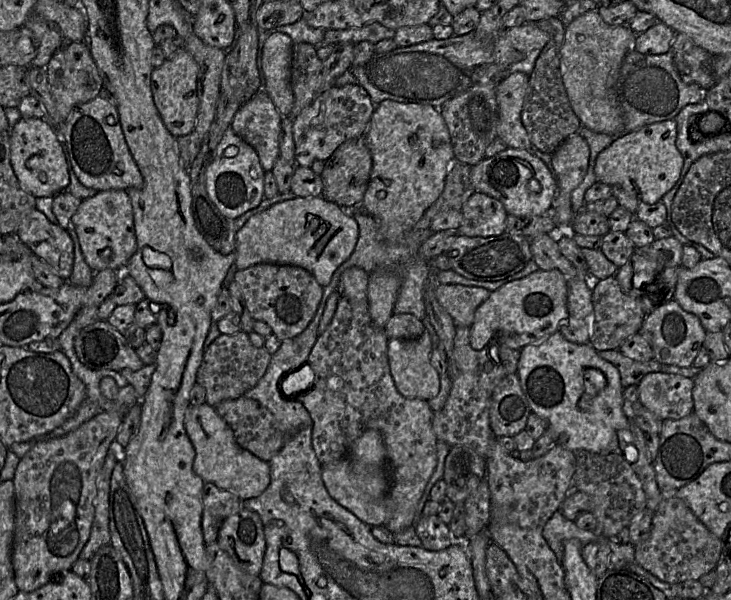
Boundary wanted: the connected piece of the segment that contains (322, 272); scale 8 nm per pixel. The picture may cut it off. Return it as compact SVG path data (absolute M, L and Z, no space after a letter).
M298 197L274 204L252 216L237 232L237 270L260 263L292 265L310 272L317 282L327 286L335 270L348 260L356 245L359 228L350 209L317 197Z

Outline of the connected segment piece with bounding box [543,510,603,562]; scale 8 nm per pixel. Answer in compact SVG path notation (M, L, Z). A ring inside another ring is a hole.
M557 510L544 526L543 536L559 562L563 558L566 541L575 538L587 545L603 537L599 532L579 528L574 521L565 518L560 510Z

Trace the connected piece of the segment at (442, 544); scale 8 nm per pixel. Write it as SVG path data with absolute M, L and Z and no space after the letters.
M439 516L420 517L415 523L416 534L422 547L430 551L441 551L457 542L450 530Z

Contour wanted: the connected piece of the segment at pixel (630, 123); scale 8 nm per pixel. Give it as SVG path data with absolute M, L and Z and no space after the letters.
M635 49L628 52L617 72L613 90L624 118L619 135L653 123L672 120L686 105L702 102L706 92L697 84L682 81L674 66L671 49L660 55L641 54Z

